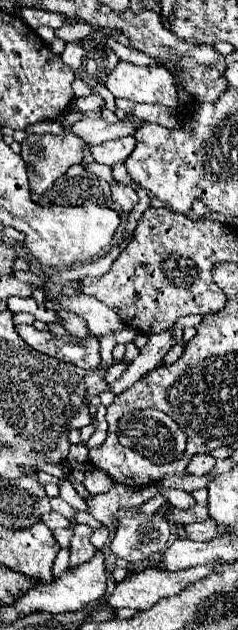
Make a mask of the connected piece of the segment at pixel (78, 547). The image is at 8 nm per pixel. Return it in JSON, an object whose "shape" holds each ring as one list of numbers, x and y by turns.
{"shape":[[75,524,75,536,71,538,71,558,69,558,69,568,75,568,87,560,91,560,91,556,95,556,95,548,89,542,89,536,93,534,93,530,85,524]]}

